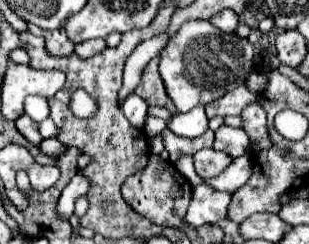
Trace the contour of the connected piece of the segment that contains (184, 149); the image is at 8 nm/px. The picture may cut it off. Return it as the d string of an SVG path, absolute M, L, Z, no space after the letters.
M165 129L163 143L165 143L165 149L171 153L171 163L175 163L181 155L193 155L205 147L213 147L213 131L207 129L201 137L187 139L187 137L175 135L171 129Z

